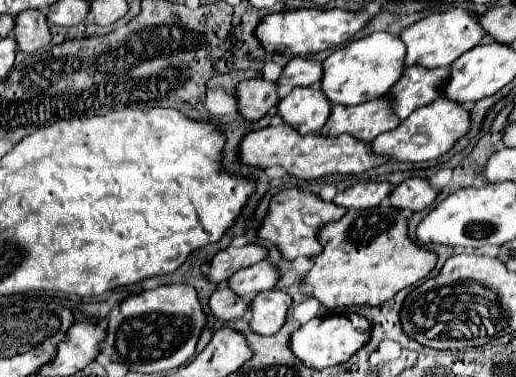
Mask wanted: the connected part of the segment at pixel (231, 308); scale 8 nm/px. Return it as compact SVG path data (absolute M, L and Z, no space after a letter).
M219 286L209 300L209 308L217 320L229 322L241 318L249 310L249 302L237 296L229 286Z

